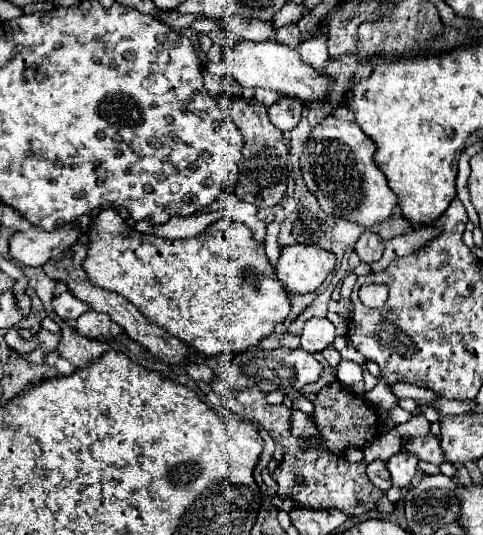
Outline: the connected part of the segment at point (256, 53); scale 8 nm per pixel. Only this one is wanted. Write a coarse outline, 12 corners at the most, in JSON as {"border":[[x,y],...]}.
{"border":[[227,37],[227,75],[303,103],[333,83],[275,41]]}

